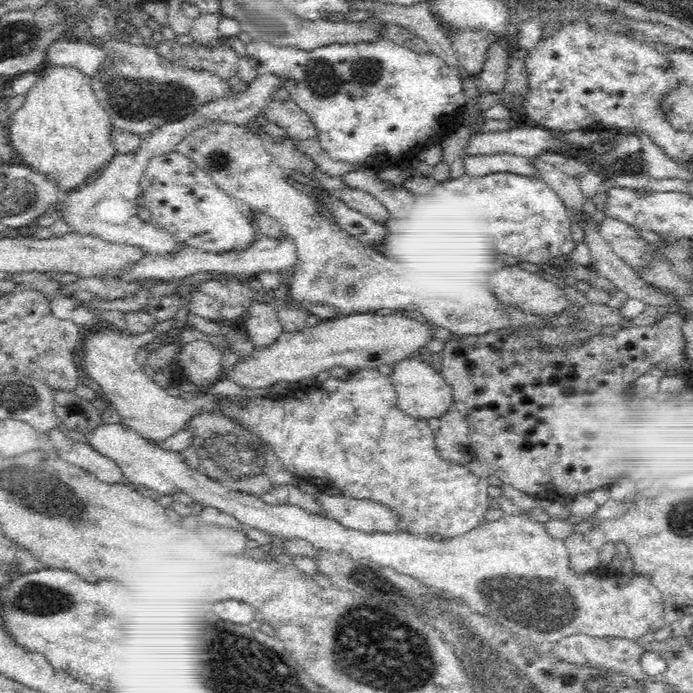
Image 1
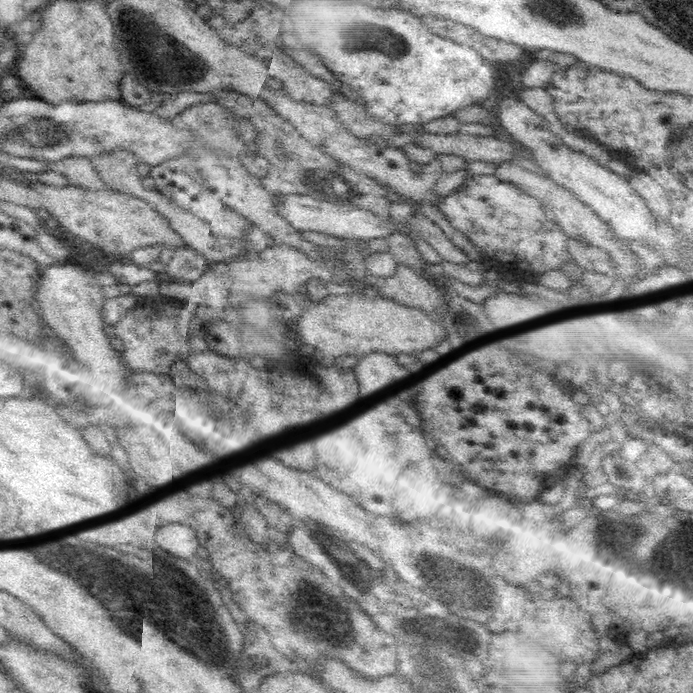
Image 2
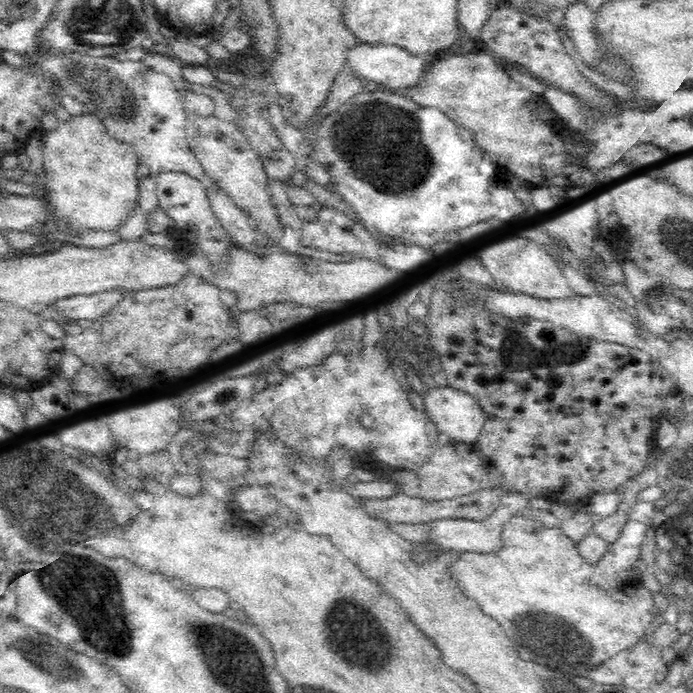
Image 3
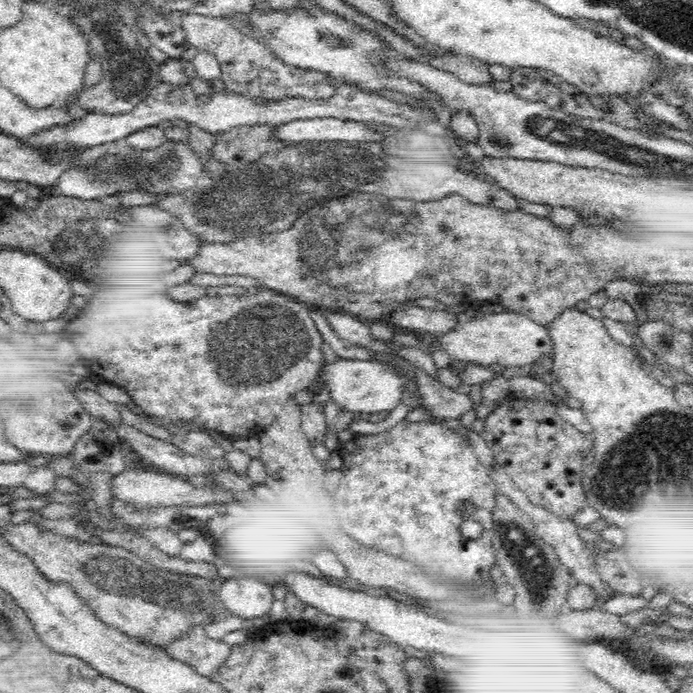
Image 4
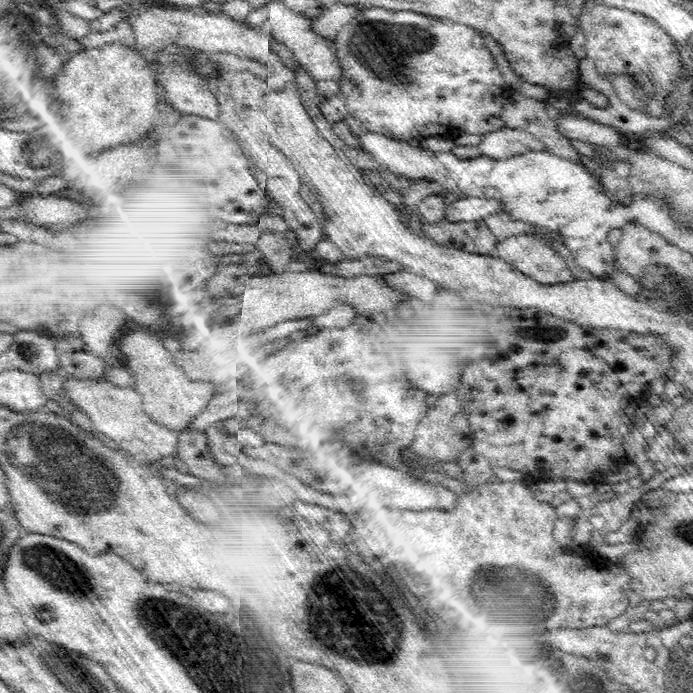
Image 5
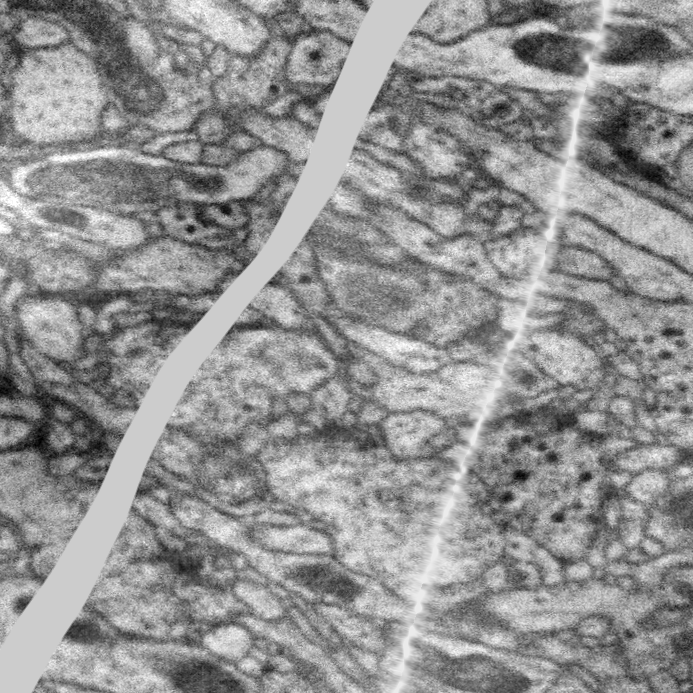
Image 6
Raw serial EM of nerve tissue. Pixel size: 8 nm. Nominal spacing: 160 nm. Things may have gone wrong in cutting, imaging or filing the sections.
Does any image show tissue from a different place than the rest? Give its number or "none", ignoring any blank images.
none

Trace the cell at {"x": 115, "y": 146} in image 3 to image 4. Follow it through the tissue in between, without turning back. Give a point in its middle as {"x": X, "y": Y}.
{"x": 42, "y": 61}

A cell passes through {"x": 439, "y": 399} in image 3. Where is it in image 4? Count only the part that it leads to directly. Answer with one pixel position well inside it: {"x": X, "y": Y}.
{"x": 368, "y": 387}

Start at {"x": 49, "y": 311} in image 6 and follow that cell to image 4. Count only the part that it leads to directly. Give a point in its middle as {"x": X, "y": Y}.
{"x": 37, "y": 292}

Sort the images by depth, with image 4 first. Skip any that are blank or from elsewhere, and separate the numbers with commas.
4, 6, 2, 1, 5, 3

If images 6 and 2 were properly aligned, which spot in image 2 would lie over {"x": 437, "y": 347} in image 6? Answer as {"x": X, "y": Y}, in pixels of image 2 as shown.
{"x": 395, "y": 286}

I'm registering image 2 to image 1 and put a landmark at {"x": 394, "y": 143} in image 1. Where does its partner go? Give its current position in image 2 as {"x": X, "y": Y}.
{"x": 412, "y": 128}

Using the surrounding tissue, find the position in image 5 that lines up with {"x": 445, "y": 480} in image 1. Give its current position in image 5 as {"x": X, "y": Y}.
{"x": 430, "y": 451}

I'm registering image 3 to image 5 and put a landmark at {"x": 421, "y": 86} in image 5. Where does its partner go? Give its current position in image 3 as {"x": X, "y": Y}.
{"x": 401, "y": 177}

